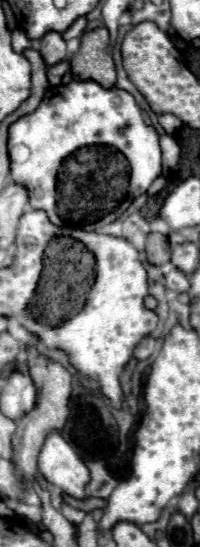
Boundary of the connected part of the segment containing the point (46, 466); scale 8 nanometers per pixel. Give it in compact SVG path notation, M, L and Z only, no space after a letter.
M52 431L48 435L38 455L38 471L48 483L60 487L66 495L76 499L86 497L86 485L90 481L88 467L60 431Z

